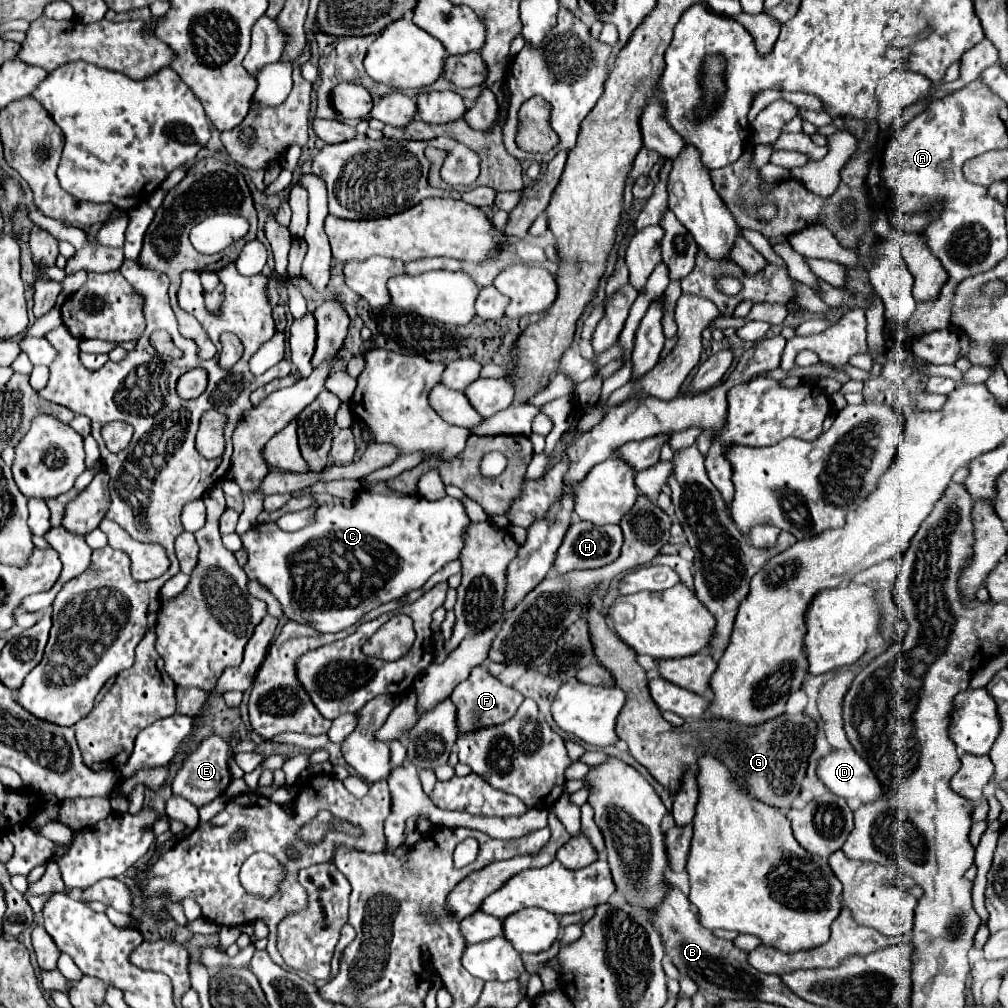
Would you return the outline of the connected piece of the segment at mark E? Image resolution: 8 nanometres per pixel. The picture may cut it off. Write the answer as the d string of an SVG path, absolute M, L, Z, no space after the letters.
M210 736L204 742L200 742L192 754L188 754L182 768L176 772L176 778L172 782L172 792L176 796L190 800L196 808L202 808L204 804L222 796L230 780L232 776L228 770L228 744L220 736Z

